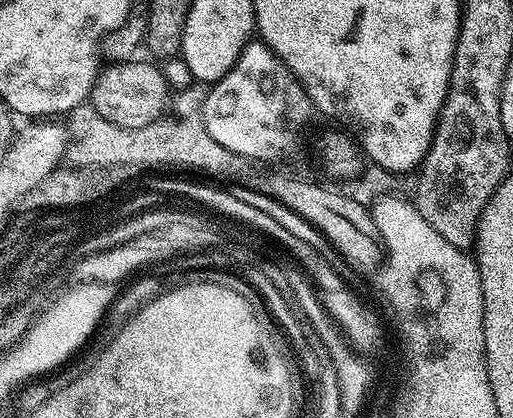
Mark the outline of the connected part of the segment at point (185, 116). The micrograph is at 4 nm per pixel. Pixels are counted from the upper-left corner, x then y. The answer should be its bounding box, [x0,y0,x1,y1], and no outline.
[67,87,274,189]

